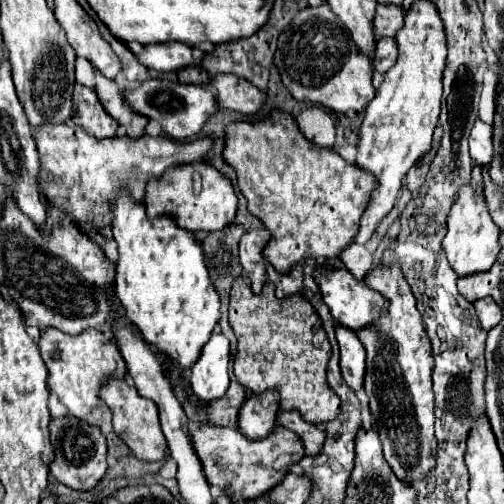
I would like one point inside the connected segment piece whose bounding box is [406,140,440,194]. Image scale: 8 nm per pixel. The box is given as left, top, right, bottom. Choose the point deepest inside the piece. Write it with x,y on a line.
416,176

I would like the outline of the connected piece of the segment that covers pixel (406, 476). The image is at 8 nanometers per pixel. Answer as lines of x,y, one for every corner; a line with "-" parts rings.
376,266
370,274
366,274
364,282
378,290
384,298
388,298
390,308
380,316
372,326
358,330
358,338
366,348
366,382
364,390
368,394
368,406
372,416
378,422
378,434
384,450
384,458
390,464
396,478
406,484
412,484
420,478
426,478
430,470
436,466
436,436
434,436
434,394
432,394
432,350
430,340
426,336
420,312
416,310
416,298
400,272
398,266

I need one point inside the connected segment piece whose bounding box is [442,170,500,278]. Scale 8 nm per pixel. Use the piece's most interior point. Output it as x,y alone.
471,244

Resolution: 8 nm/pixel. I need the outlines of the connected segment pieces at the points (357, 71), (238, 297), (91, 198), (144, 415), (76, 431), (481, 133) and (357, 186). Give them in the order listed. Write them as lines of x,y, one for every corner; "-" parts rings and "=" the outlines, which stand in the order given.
322,4
318,8
308,6
296,14
296,18
278,38
274,64
280,72
284,86
298,102
322,104
332,112
346,114
366,110
368,102
376,96
376,88
372,86
372,72
388,72
396,64
396,58
398,46
394,38
378,40
374,62
368,56
360,54
348,30
344,30
340,18
332,14
328,4
=
240,276
234,280
230,290
230,324
238,336
238,354
234,358
234,374
238,382
250,390
252,394
262,394
266,390
276,390
280,394
280,408
282,410
298,410
302,418
312,424
324,424
332,418
338,418
342,400
328,388
326,380
326,366
328,358
332,356
332,346
324,328
320,326
320,318
312,304
304,296
292,296
286,300
278,300
274,294
276,286
272,282
264,284
262,294
254,294
250,290
248,278
=
46,124
36,130
36,146
40,152
40,176
38,182
42,186
48,202
64,212
68,212
78,226
96,242
100,248
108,250
114,246
112,236
112,214
108,208
108,200
112,192
126,182
130,186
132,196
142,202
146,182
152,178
160,178
168,168
198,162
204,158
212,146
214,138
204,136
192,142
178,142
166,136
114,136
114,138
94,138
84,128
76,124
=
110,380
106,382
106,386
100,390
100,398
110,406
114,418
112,418
112,426
114,432
130,446
130,450
134,452
134,456
138,460
144,462
162,462
168,456
168,444
166,438
160,430
160,418
158,418
158,406
148,400
142,398
138,394
138,390
134,386
130,386
126,380
=
68,416
64,420
52,420
50,422
50,442
56,446
56,460
50,464
50,474
60,480
64,486
72,490
92,490
106,474
106,438
102,436
100,428
86,424
84,420
78,420
74,416
=
480,118
474,122
470,132
470,156
474,164
488,166
492,160
492,126
=
272,112
272,118
258,124
230,124
226,128
224,160
232,164
238,174
238,188
248,200
248,210
260,218
272,234
264,256
280,274
290,274
292,266
308,256
324,262
338,262
342,250
354,242
354,234
360,230
360,218
370,202
372,190
376,190
376,178
372,178
368,170
344,162
344,158
330,148
312,144
300,132
294,116
286,112

